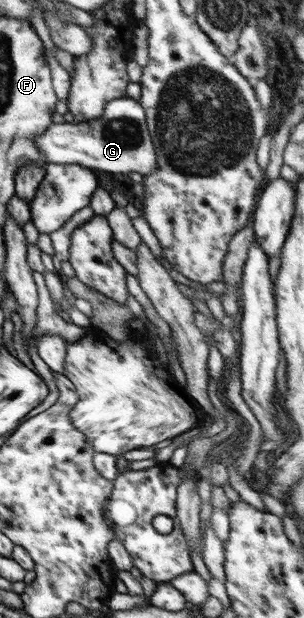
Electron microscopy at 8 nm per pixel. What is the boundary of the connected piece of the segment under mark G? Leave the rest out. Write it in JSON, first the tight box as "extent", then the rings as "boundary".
{"extent":[34,96,157,176],"boundary":[[[128,96],[112,100],[99,120],[80,124],[50,124],[44,133],[38,135],[34,144],[45,162],[50,164],[79,164],[112,174],[136,172],[141,176],[150,174],[157,167],[156,147],[149,136],[145,110]]]}

